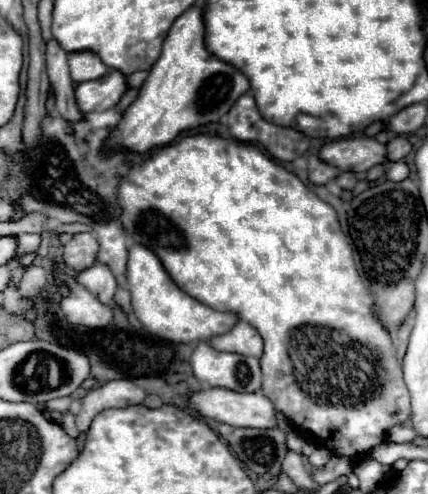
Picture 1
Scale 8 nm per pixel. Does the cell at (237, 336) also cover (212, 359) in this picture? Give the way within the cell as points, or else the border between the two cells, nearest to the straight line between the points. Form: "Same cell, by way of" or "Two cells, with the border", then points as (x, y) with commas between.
Two cells, with the border (207, 341), (207, 344), (210, 344), (213, 348), (216, 348), (217, 350), (223, 352), (242, 354), (245, 356), (254, 356), (255, 358), (259, 359)

